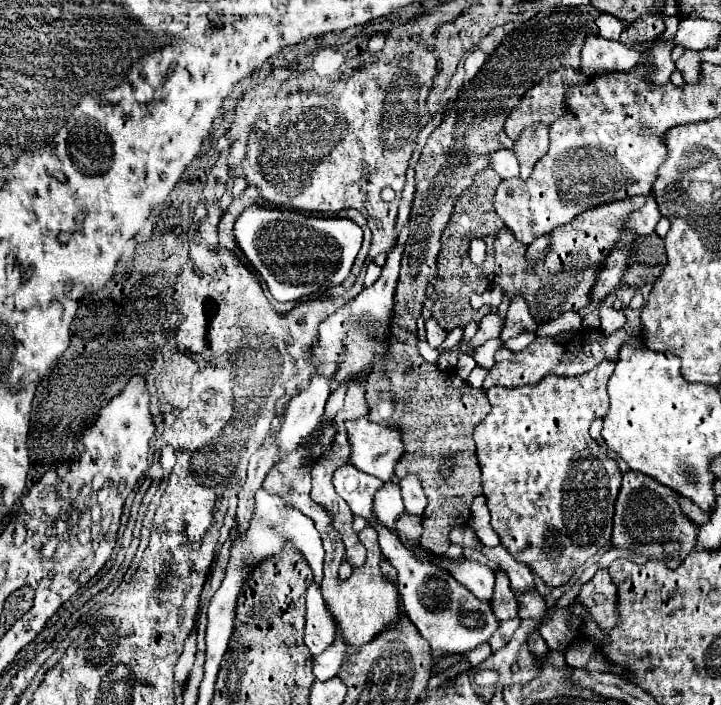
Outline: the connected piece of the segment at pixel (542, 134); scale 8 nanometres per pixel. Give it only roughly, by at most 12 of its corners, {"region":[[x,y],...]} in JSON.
{"region":[[548,126],[524,130],[512,150],[528,178],[548,150]]}

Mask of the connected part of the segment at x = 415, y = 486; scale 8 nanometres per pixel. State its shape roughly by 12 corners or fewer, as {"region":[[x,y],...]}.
{"region":[[416,476],[400,480],[406,512],[422,518],[427,498]]}

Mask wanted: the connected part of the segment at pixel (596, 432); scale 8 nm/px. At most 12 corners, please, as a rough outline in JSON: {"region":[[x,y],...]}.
{"region":[[595,419],[590,435],[602,447],[602,452],[610,453],[601,437],[603,420]]}

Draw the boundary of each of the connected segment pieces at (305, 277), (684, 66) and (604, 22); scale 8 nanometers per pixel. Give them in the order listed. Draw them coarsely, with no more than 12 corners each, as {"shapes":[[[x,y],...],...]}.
{"shapes":[[[246,208],[238,248],[280,302],[340,286],[348,218]],[[686,50],[676,68],[684,74],[684,82],[698,82],[700,56]],[[600,14],[596,26],[604,38],[620,38],[624,24]]]}

